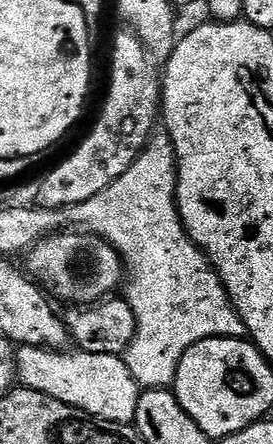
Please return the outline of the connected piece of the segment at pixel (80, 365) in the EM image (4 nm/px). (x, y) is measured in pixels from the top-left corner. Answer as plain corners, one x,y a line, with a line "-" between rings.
24,345
17,350
17,380
32,391
40,391
52,399
60,399
60,403
68,403
68,407
76,407
89,417
99,417
115,421
121,425
129,425
136,415
136,407
140,396
140,387
136,379
132,379
132,371
128,371
125,360
119,355
96,355
81,351
59,351
40,345

